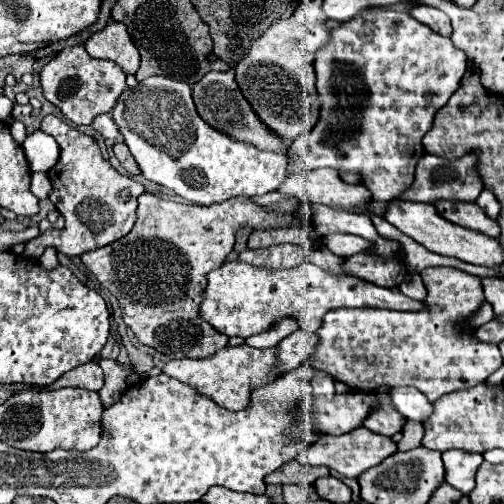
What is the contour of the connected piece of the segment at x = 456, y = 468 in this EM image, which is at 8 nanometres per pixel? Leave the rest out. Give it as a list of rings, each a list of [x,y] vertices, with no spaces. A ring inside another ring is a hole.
[[[447,450],[442,453],[445,481],[456,490],[468,494],[474,488],[474,476],[482,464],[482,454],[466,450]]]

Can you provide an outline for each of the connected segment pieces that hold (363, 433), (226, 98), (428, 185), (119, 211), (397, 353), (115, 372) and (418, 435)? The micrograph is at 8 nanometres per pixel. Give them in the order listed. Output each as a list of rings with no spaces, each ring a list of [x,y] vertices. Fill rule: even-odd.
[[[356,428],[354,432],[348,432],[346,436],[322,436],[320,440],[308,444],[298,456],[296,460],[300,464],[308,464],[308,466],[326,466],[332,468],[336,472],[340,472],[342,476],[350,476],[350,478],[358,478],[364,470],[380,464],[384,458],[388,458],[390,454],[396,452],[396,444],[392,442],[391,437],[380,436],[370,432],[368,428]]]
[[[234,70],[228,72],[208,72],[202,80],[198,80],[192,86],[192,96],[194,96],[194,104],[198,108],[198,114],[214,128],[218,128],[220,132],[234,136],[236,140],[244,140],[250,142],[258,148],[270,148],[276,152],[284,152],[288,156],[288,146],[284,146],[282,140],[278,140],[278,136],[272,136],[270,130],[266,130],[266,126],[254,116],[250,104],[244,100],[236,80],[234,80]]]
[[[466,154],[460,160],[420,160],[414,172],[414,182],[408,190],[404,190],[398,200],[406,202],[432,202],[438,198],[474,202],[478,194],[484,190],[484,182],[476,170],[476,156]]]
[[[48,114],[44,116],[40,130],[50,134],[60,146],[60,158],[54,168],[48,170],[48,178],[52,182],[48,198],[66,218],[66,228],[62,232],[48,230],[46,234],[28,241],[24,254],[38,260],[42,252],[52,246],[66,256],[80,256],[88,250],[112,244],[114,240],[126,236],[136,222],[136,200],[140,194],[146,192],[146,188],[130,176],[122,176],[118,170],[114,170],[110,162],[102,158],[96,140],[68,126],[64,120]]]
[[[444,266],[426,268],[420,276],[428,290],[424,298],[426,308],[418,312],[380,308],[330,310],[318,328],[318,346],[306,362],[350,388],[372,392],[382,384],[390,388],[414,386],[434,402],[444,394],[484,382],[502,366],[502,356],[498,346],[478,340],[466,320],[484,304],[480,278]]]
[[[98,360],[98,364],[104,370],[104,378],[106,378],[106,382],[98,394],[100,394],[104,408],[108,408],[126,390],[126,374],[128,372],[124,368],[120,368],[116,364],[116,360]]]
[[[406,421],[402,429],[403,438],[397,443],[398,451],[407,451],[421,446],[424,432],[424,427],[420,422]]]

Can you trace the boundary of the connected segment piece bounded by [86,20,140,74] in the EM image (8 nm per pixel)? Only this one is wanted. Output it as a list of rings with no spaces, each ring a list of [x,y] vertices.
[[[110,20],[104,30],[96,32],[86,42],[86,52],[92,58],[116,62],[126,74],[136,74],[140,68],[140,54],[132,44],[126,26],[114,20]]]

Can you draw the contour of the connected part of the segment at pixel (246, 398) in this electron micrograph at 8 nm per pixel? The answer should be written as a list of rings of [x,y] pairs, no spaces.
[[[240,344],[236,348],[228,346],[222,352],[216,352],[214,356],[206,360],[170,360],[162,372],[168,376],[174,376],[178,380],[186,380],[186,384],[194,384],[200,392],[210,396],[218,406],[228,408],[228,410],[242,410],[250,402],[250,392],[258,386],[264,386],[268,382],[274,382],[274,368],[276,364],[276,348],[266,348],[266,350],[256,350],[246,344]]]

